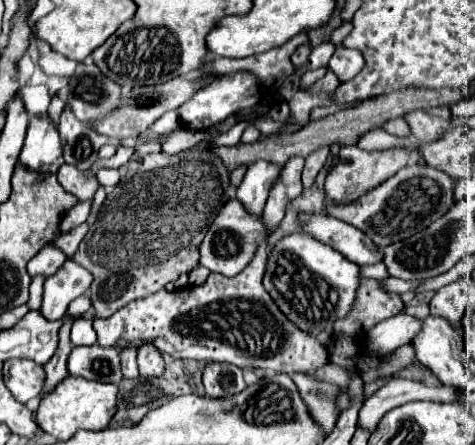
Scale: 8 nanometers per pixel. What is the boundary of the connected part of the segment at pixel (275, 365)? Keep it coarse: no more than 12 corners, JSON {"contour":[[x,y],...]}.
{"contour":[[234,278],[160,290],[94,320],[98,344],[314,372],[328,352],[264,290]]}

